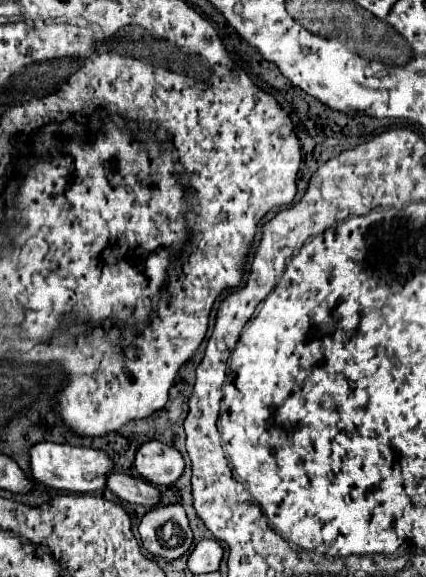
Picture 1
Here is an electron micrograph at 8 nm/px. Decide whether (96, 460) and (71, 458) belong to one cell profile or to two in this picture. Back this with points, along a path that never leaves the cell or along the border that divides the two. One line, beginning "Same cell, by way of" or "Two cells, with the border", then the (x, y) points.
Same cell, by way of (84, 466)

